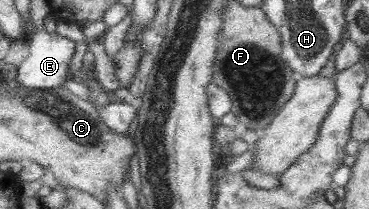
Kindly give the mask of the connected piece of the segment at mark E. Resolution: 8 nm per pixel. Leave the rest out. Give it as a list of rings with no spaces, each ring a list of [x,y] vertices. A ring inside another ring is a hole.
[[[46,29],[36,31],[30,38],[31,55],[19,66],[20,83],[28,88],[64,87],[64,82],[71,79],[72,56],[76,54],[76,42],[57,33],[47,32]]]

